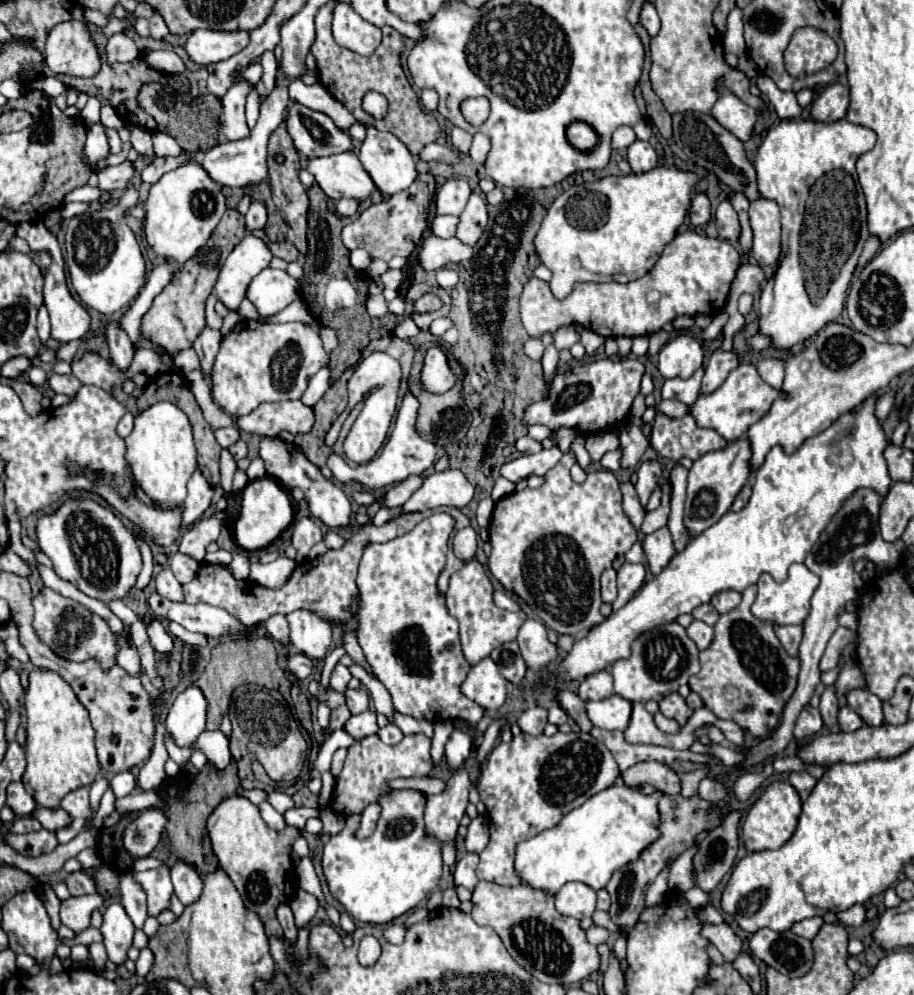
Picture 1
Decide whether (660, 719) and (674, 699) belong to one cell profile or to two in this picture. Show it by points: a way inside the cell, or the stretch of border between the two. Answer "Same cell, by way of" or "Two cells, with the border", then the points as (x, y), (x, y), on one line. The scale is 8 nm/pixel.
Two cells, with the border (659, 711), (663, 713), (665, 717), (676, 719), (682, 726)

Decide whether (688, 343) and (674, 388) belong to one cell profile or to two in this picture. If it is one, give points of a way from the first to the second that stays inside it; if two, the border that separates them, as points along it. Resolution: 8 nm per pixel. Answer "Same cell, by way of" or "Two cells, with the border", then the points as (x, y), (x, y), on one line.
Two cells, with the border (666, 380), (675, 377), (688, 379), (695, 371), (703, 367)

